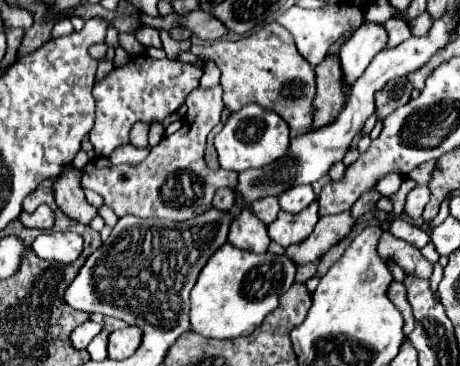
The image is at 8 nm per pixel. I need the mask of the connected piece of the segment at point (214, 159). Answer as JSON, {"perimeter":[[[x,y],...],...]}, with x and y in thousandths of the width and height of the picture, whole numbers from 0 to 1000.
{"perimeter":[[[476,336],[450,372],[448,410],[446,410],[446,434],[452,456],[461,462],[476,459],[474,423],[465,404],[463,385],[470,372],[470,363],[476,363],[485,350],[485,336]]]}

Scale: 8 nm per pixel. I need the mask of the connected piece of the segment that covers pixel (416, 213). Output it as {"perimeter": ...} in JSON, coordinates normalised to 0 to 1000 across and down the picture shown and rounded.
{"perimeter":[[[909,505],[900,511],[887,538],[883,538],[883,566],[878,566],[878,582],[896,598],[896,604],[909,604],[917,593],[917,577],[930,555],[930,538],[935,538],[935,522],[926,505]]]}

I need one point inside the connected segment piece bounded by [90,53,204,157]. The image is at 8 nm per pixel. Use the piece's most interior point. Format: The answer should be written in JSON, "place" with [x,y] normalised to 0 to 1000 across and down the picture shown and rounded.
{"place":[315,243]}

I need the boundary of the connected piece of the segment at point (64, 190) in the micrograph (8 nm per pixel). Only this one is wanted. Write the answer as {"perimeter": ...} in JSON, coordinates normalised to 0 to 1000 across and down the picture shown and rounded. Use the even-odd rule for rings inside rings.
{"perimeter":[[[152,456],[135,484],[122,489],[117,500],[117,533],[122,533],[122,560],[161,604],[191,615],[209,593],[209,566],[200,566],[183,522],[174,511],[174,467]]]}

